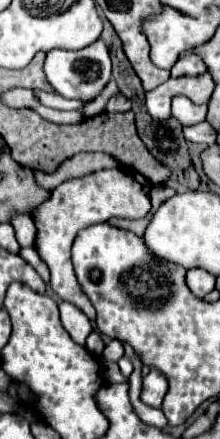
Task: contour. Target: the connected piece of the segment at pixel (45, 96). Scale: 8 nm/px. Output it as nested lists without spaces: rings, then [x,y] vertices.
[[[35,91],[39,101],[47,107],[53,107],[53,109],[81,109],[87,105],[87,101],[77,101],[77,99],[65,99],[57,93],[45,93],[45,91]]]

